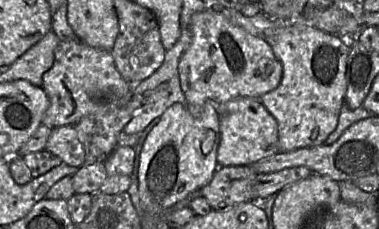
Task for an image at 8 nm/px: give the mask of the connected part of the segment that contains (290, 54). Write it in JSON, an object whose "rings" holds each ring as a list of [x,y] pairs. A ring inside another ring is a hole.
{"rings":[[[300,24],[279,28],[264,39],[270,44],[276,58],[282,64],[280,84],[271,92],[258,98],[277,121],[279,152],[324,144],[330,133],[336,129],[344,105],[349,40],[354,40],[354,38],[339,37],[315,27]]]}

